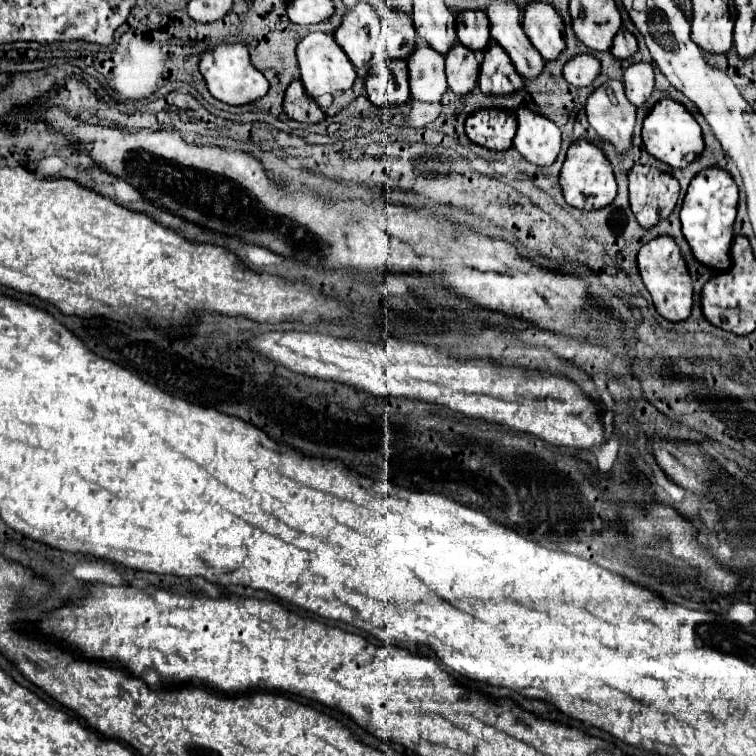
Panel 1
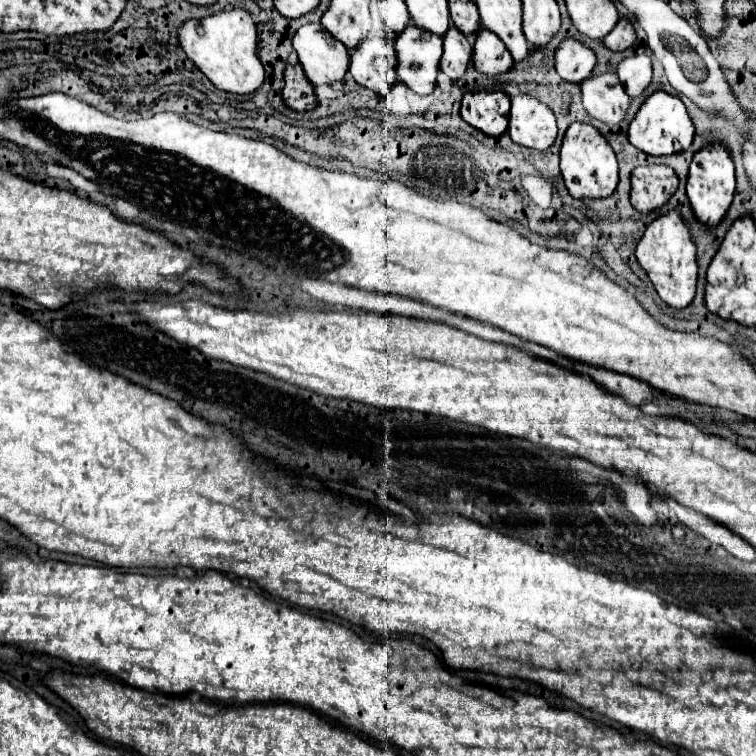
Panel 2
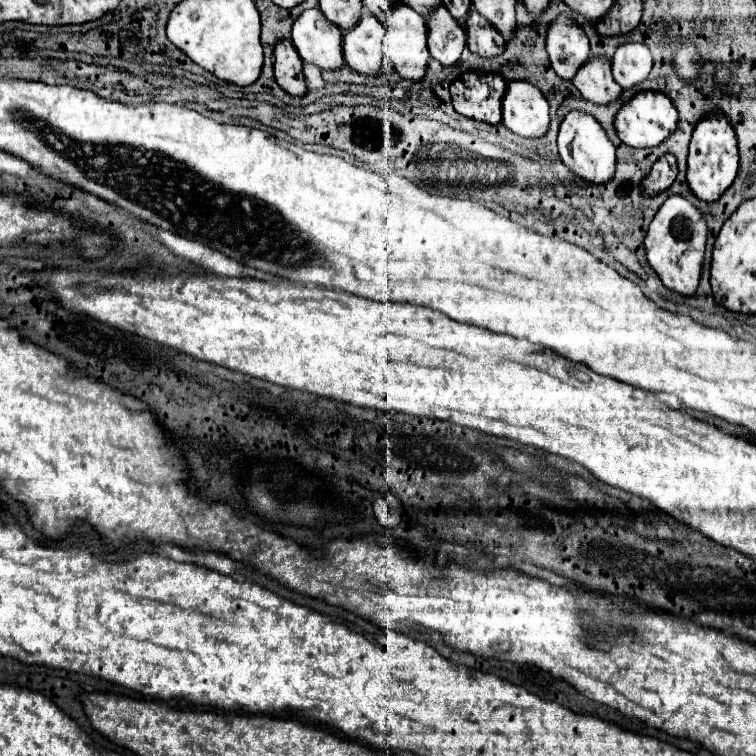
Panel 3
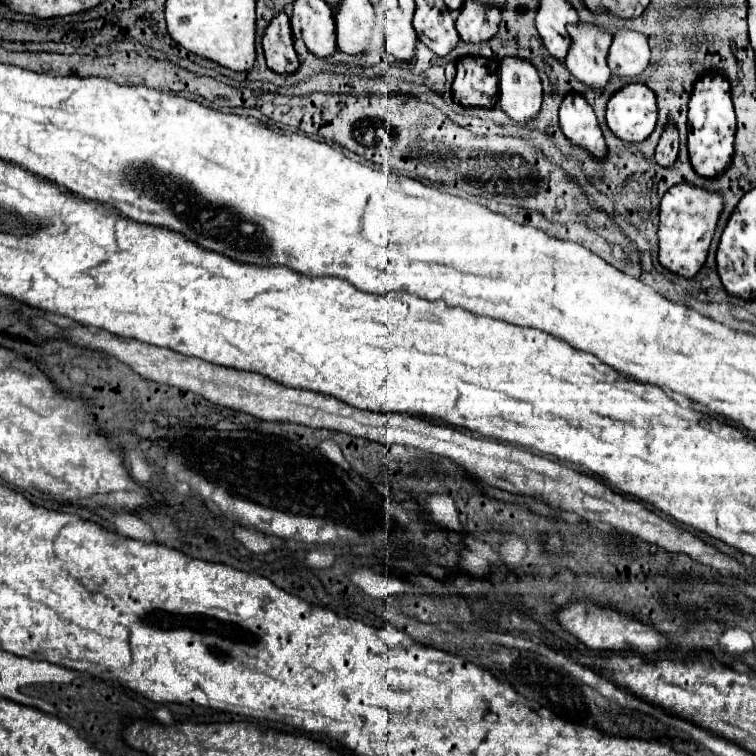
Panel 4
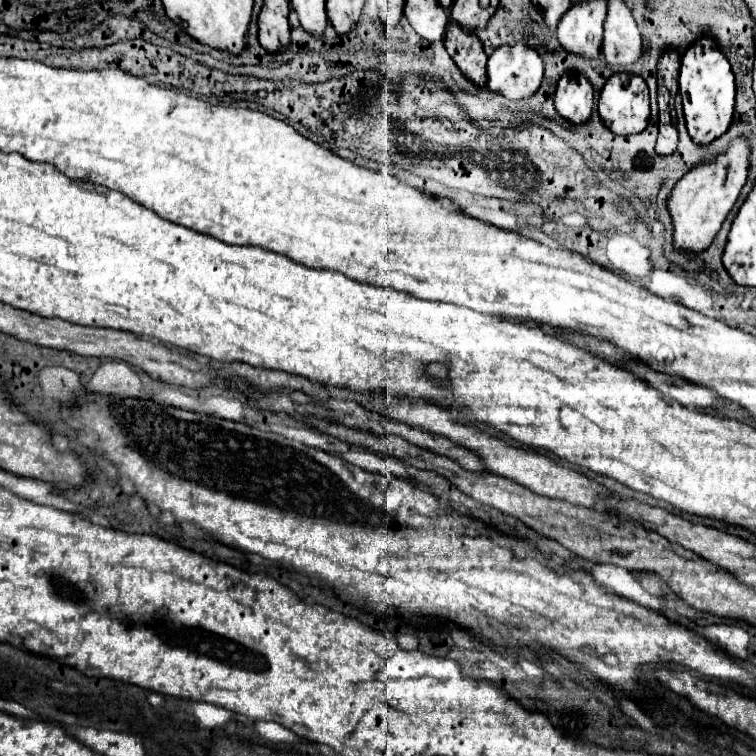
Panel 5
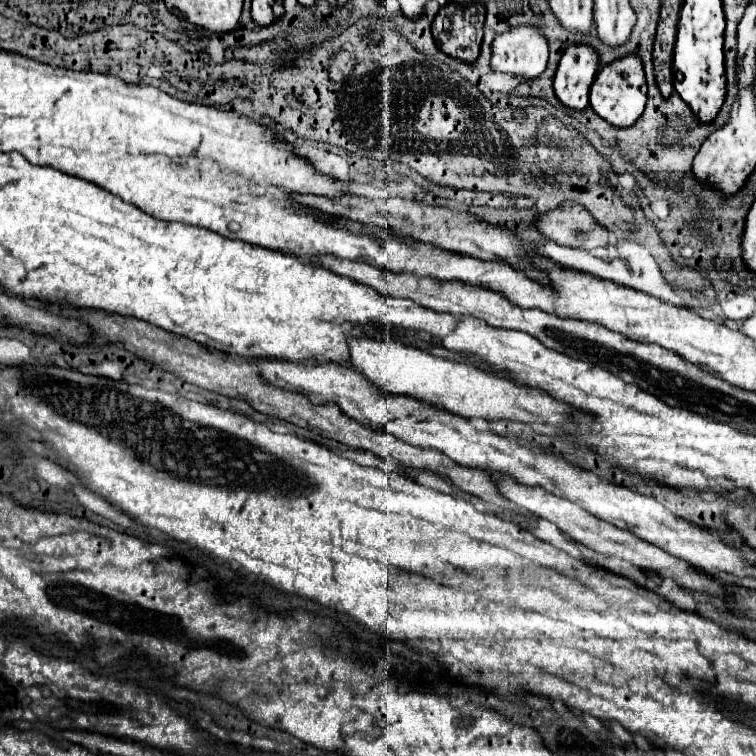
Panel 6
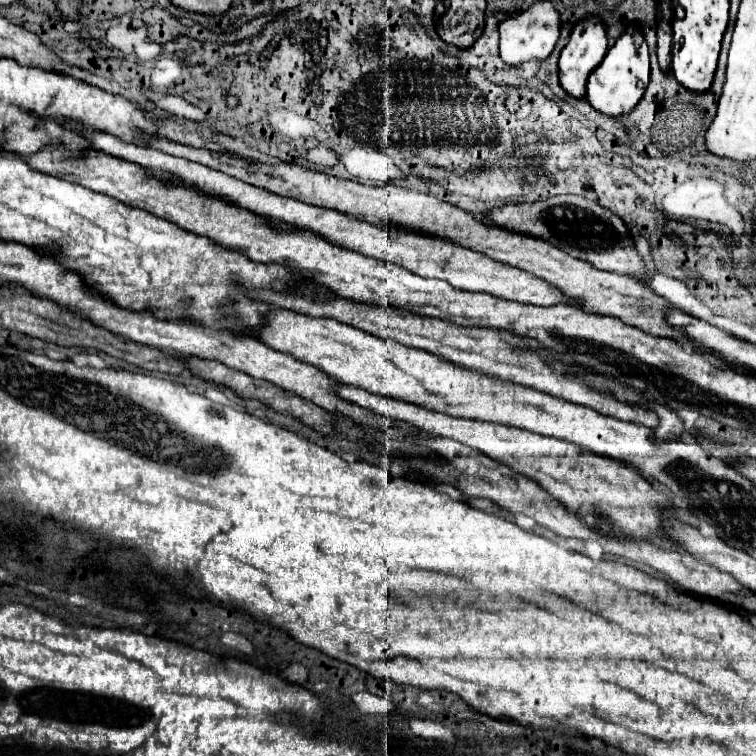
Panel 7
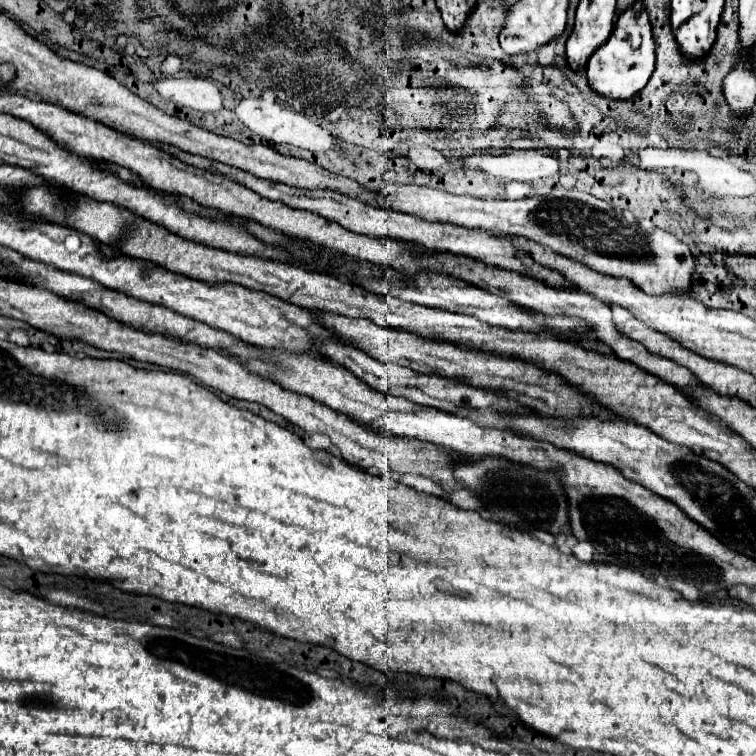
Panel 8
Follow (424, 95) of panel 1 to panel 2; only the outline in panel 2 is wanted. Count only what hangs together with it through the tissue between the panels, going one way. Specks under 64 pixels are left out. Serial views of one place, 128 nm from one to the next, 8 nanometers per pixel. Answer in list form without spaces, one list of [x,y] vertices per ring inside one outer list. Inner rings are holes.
[[[408,22],[408,28],[394,42],[398,58],[398,78],[416,94],[430,94],[436,84],[442,38]]]

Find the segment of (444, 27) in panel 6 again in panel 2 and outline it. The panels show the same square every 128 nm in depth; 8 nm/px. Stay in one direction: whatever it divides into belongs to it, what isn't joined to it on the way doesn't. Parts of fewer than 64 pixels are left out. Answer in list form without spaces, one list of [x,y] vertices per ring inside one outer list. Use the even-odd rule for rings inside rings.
[[[464,92],[460,116],[488,136],[502,136],[508,128],[508,108],[506,92]]]

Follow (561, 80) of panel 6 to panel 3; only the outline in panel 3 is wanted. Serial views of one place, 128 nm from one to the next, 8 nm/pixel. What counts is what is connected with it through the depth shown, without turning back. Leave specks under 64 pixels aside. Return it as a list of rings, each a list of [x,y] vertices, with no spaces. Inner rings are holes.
[[[572,110],[566,114],[566,118],[560,124],[560,134],[558,134],[558,154],[562,162],[572,168],[578,176],[586,178],[592,184],[602,184],[608,182],[614,174],[614,156],[616,148],[608,140],[604,128],[598,124],[598,120],[582,110]]]

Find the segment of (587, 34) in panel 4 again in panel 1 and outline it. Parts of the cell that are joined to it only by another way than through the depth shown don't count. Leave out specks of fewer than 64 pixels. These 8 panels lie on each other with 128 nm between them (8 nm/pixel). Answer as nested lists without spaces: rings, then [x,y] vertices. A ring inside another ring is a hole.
[[[608,80],[602,86],[598,86],[586,100],[586,116],[590,126],[608,142],[616,146],[618,152],[626,152],[630,148],[632,130],[636,124],[636,106],[630,104],[630,100],[624,94],[624,86],[620,80]]]

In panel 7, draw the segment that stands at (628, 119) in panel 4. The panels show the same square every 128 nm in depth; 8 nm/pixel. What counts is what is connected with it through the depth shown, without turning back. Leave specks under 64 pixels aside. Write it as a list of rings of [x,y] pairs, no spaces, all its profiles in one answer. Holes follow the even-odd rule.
[[[630,28],[616,40],[616,44],[606,52],[604,60],[592,70],[588,78],[588,90],[586,98],[588,102],[604,114],[620,116],[630,112],[638,100],[642,98],[646,86],[650,80],[650,56],[648,56],[648,44],[646,40],[634,40],[634,32]]]

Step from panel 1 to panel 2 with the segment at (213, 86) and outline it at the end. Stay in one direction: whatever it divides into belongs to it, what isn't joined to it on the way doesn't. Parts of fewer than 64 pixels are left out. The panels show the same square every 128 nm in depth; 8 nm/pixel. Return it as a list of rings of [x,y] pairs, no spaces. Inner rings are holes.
[[[244,8],[220,10],[214,16],[186,20],[178,28],[178,42],[186,56],[206,74],[206,78],[224,92],[250,94],[264,82],[264,68],[260,64],[260,58],[256,56],[256,22]]]

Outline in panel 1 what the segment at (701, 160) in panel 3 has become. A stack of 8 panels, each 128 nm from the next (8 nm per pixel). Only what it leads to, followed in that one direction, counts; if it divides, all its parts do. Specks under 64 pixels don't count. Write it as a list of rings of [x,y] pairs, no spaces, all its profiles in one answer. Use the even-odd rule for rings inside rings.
[[[710,166],[696,174],[688,186],[688,192],[682,202],[680,220],[682,220],[682,232],[694,252],[694,256],[716,270],[726,270],[730,266],[730,244],[732,244],[732,224],[736,218],[736,206],[738,206],[738,186],[732,180],[730,172],[718,166]]]

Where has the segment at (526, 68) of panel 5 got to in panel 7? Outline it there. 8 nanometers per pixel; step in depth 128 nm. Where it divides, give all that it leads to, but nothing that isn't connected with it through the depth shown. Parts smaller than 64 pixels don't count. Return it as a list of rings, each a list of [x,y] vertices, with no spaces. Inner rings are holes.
[[[534,2],[528,10],[508,16],[506,20],[500,22],[500,56],[506,64],[518,66],[528,60],[546,60],[550,52],[554,50],[562,30],[562,20],[560,12],[554,8],[552,2]]]

